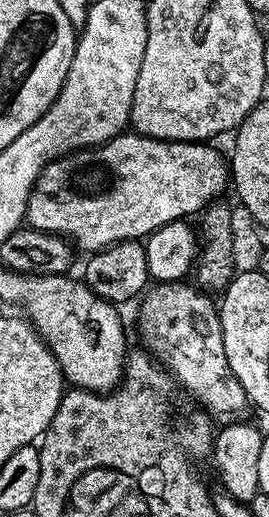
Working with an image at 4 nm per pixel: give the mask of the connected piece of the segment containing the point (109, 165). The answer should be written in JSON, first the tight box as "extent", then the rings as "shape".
{"extent":[27,130,230,254],"shape":[[[131,130],[125,131],[112,140],[107,140],[104,144],[97,144],[95,148],[81,148],[78,152],[69,152],[66,156],[60,156],[56,160],[50,161],[42,170],[42,174],[36,179],[36,184],[32,188],[32,193],[28,199],[27,223],[40,232],[49,232],[55,236],[67,238],[77,249],[80,248],[84,254],[100,252],[103,248],[109,248],[112,244],[117,244],[123,240],[143,241],[154,230],[166,226],[175,220],[195,217],[203,213],[209,204],[219,201],[220,196],[230,184],[230,164],[224,156],[213,145],[208,142],[193,142],[190,140],[155,140],[149,136],[141,136]]]}

